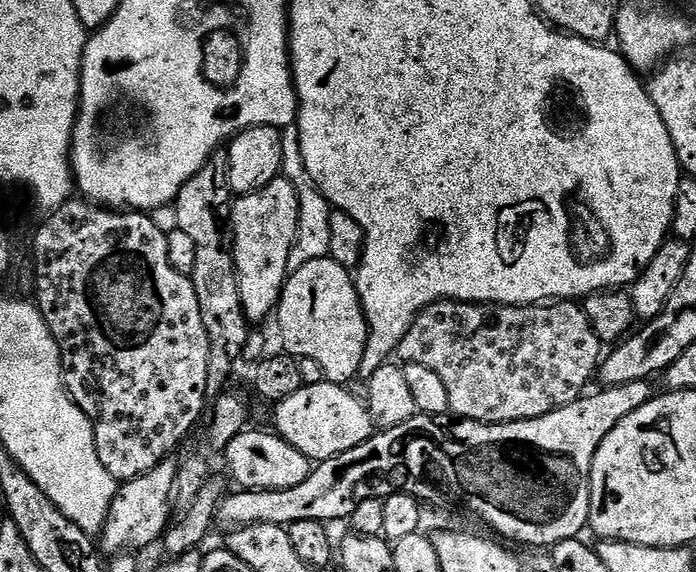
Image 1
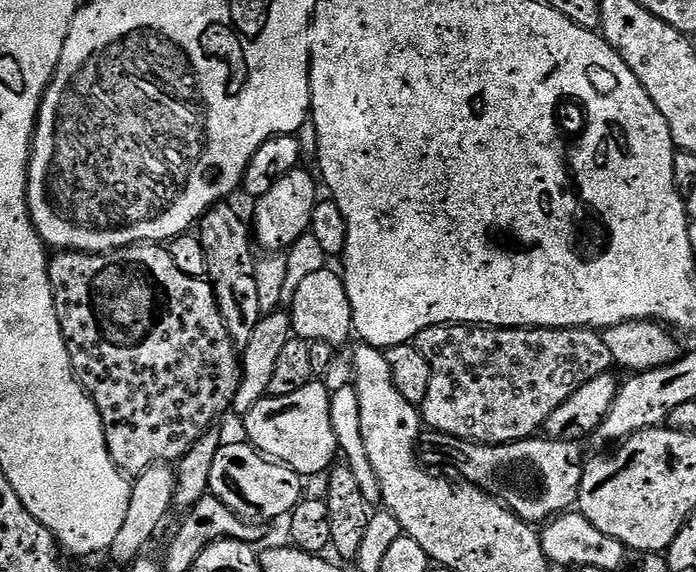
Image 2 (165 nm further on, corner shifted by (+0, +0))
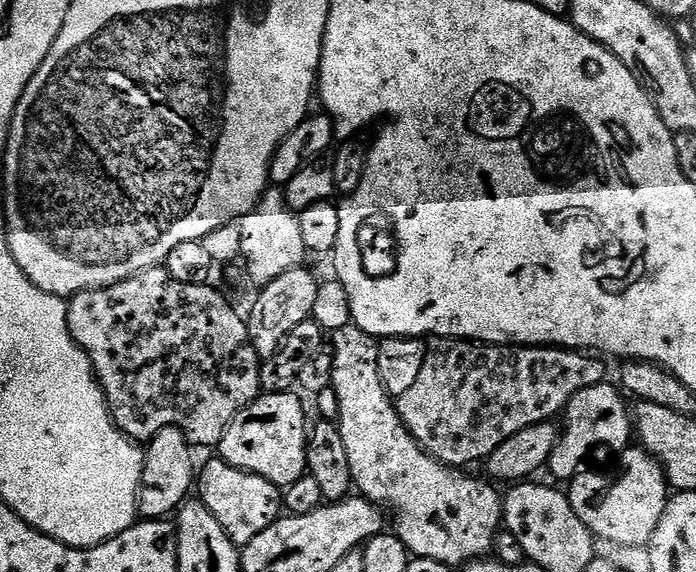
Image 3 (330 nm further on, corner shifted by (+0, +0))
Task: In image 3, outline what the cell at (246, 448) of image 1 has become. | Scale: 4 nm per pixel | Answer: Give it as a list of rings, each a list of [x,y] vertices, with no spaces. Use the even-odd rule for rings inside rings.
[[[213,458],[205,468],[203,465],[199,469],[198,498],[210,510],[210,514],[218,518],[218,526],[226,530],[228,537],[237,546],[258,538],[258,534],[262,534],[266,526],[279,520],[282,515],[282,492],[274,482],[266,482],[266,478],[258,474],[238,470],[219,458]]]

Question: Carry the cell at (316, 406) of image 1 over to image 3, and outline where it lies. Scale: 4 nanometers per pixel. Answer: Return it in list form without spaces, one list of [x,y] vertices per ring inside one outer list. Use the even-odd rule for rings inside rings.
[[[295,391],[269,392],[248,404],[230,422],[218,445],[219,459],[243,472],[258,474],[283,490],[308,472],[306,450],[310,420],[304,417],[304,404]]]

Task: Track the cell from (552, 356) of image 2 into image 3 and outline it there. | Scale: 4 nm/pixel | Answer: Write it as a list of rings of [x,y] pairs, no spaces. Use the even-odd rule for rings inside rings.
[[[436,338],[427,345],[427,350],[426,358],[422,362],[422,370],[418,373],[414,386],[410,386],[410,390],[406,390],[406,394],[395,397],[396,412],[423,452],[433,456],[440,464],[447,464],[458,469],[463,469],[468,466],[464,464],[472,464],[475,460],[477,462],[487,460],[490,454],[494,454],[494,450],[498,450],[498,446],[502,446],[502,442],[506,442],[506,438],[518,434],[518,430],[526,430],[526,426],[534,426],[559,417],[570,402],[570,398],[574,398],[574,394],[578,394],[578,390],[598,386],[605,383],[606,380],[604,364],[600,361],[603,359],[599,355],[589,354],[587,351],[575,348],[553,348],[543,344],[482,344],[474,340]]]

